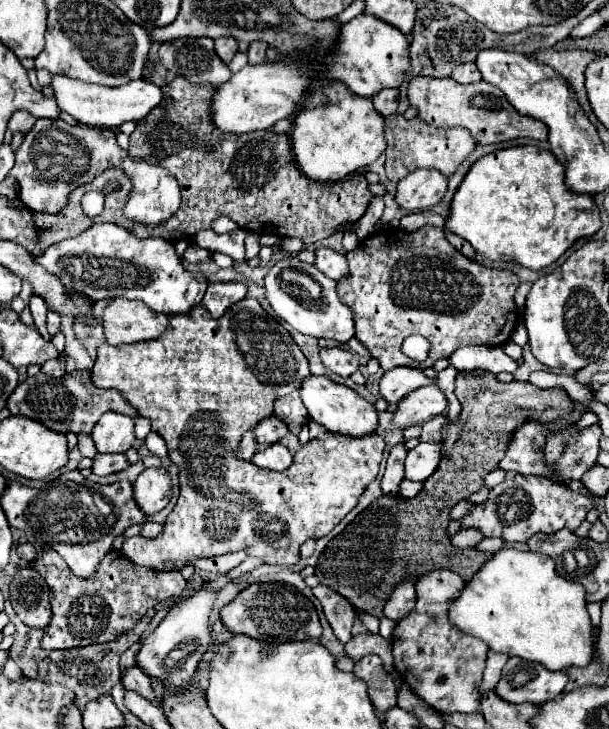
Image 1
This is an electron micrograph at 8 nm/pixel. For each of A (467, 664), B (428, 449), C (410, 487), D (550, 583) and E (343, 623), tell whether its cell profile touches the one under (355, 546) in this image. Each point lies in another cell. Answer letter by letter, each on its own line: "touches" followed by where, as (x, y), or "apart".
A: touches (440, 569)
B: touches (439, 462)
C: touches (413, 496)
D: touches (478, 569)
E: touches (340, 595)

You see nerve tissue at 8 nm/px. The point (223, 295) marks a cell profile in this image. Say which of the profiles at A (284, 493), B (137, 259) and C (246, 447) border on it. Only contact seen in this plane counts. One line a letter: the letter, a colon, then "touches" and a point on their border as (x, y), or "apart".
A: touches (224, 313)
B: touches (204, 293)
C: apart

